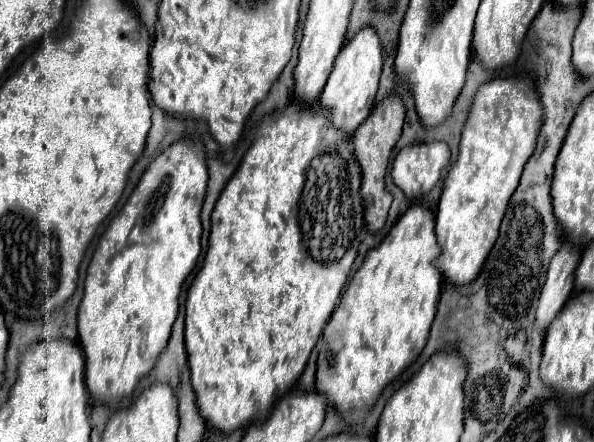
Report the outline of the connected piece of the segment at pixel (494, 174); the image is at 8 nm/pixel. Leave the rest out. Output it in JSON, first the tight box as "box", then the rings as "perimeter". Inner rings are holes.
{"box":[436,78,544,284],"perimeter":[[[498,78],[482,84],[474,96],[460,138],[458,160],[444,178],[436,212],[436,238],[442,256],[436,266],[450,284],[470,284],[496,242],[510,196],[522,168],[536,148],[544,110],[530,78]]]}

